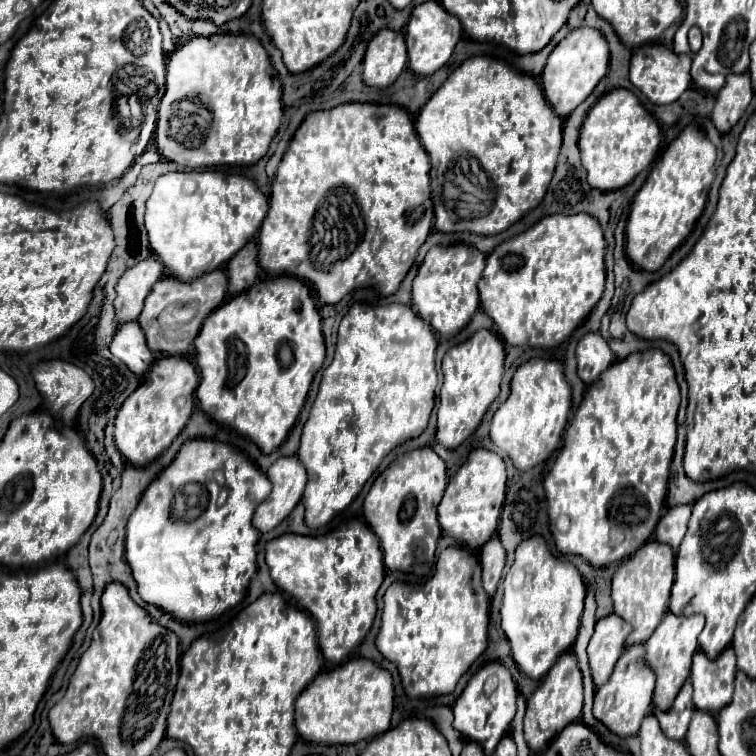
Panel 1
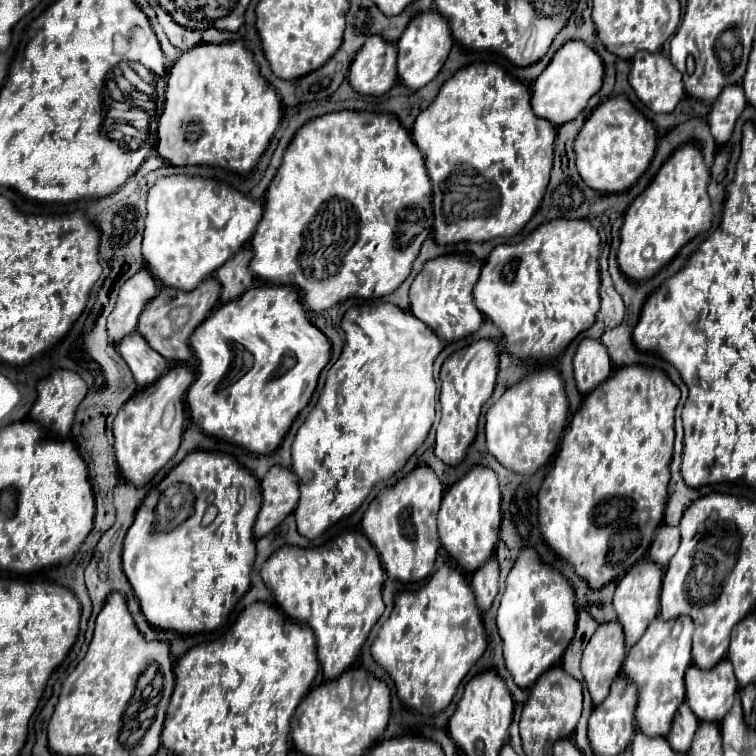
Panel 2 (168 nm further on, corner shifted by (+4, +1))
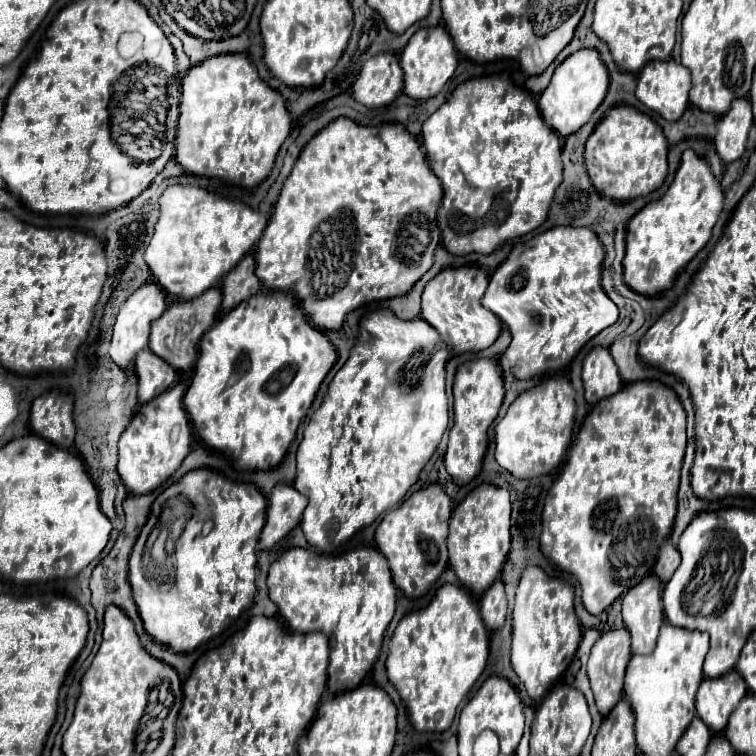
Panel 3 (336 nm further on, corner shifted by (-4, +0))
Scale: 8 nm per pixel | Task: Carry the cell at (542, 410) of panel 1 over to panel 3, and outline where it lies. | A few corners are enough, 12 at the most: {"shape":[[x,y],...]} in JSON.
{"shape":[[564,376],[522,392],[496,426],[514,478],[552,474],[574,432]]}

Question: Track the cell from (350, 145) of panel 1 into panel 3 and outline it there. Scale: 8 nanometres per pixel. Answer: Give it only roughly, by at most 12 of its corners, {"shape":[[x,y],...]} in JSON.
{"shape":[[330,122],[258,242],[314,328],[404,296],[442,186],[402,124]]}

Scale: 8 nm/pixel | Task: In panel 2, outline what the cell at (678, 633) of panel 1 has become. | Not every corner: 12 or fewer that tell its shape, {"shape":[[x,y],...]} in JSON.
{"shape":[[656,617],[622,671],[640,691],[636,725],[666,735],[684,701],[694,621]]}

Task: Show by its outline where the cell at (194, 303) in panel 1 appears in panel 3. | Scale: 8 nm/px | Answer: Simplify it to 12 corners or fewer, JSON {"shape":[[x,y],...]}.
{"shape":[[218,288],[172,304],[152,324],[150,350],[176,370],[196,362],[216,322]]}

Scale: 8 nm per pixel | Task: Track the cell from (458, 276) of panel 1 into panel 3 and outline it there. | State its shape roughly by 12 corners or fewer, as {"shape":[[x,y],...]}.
{"shape":[[444,268],[422,318],[452,356],[492,346],[500,320],[480,304],[488,274]]}

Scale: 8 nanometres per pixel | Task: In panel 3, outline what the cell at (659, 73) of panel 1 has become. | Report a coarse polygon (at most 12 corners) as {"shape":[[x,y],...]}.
{"shape":[[654,60],[636,98],[676,122],[688,108],[690,70]]}

